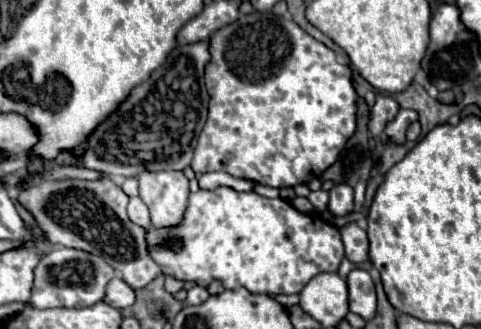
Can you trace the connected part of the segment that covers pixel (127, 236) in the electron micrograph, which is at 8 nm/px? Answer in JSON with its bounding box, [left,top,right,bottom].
[19,181,161,289]

